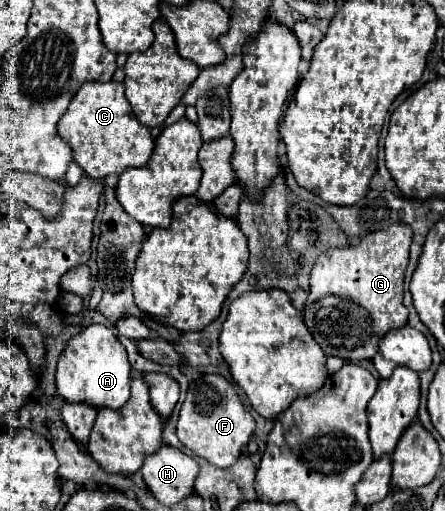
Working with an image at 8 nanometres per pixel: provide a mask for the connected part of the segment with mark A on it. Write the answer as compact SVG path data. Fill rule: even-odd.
M88 325L86 329L80 329L76 335L70 337L66 343L56 369L56 391L64 397L64 401L70 403L88 403L94 407L110 407L120 409L128 397L130 397L130 363L126 361L126 349L122 349L122 343L114 337L114 333L106 325Z

